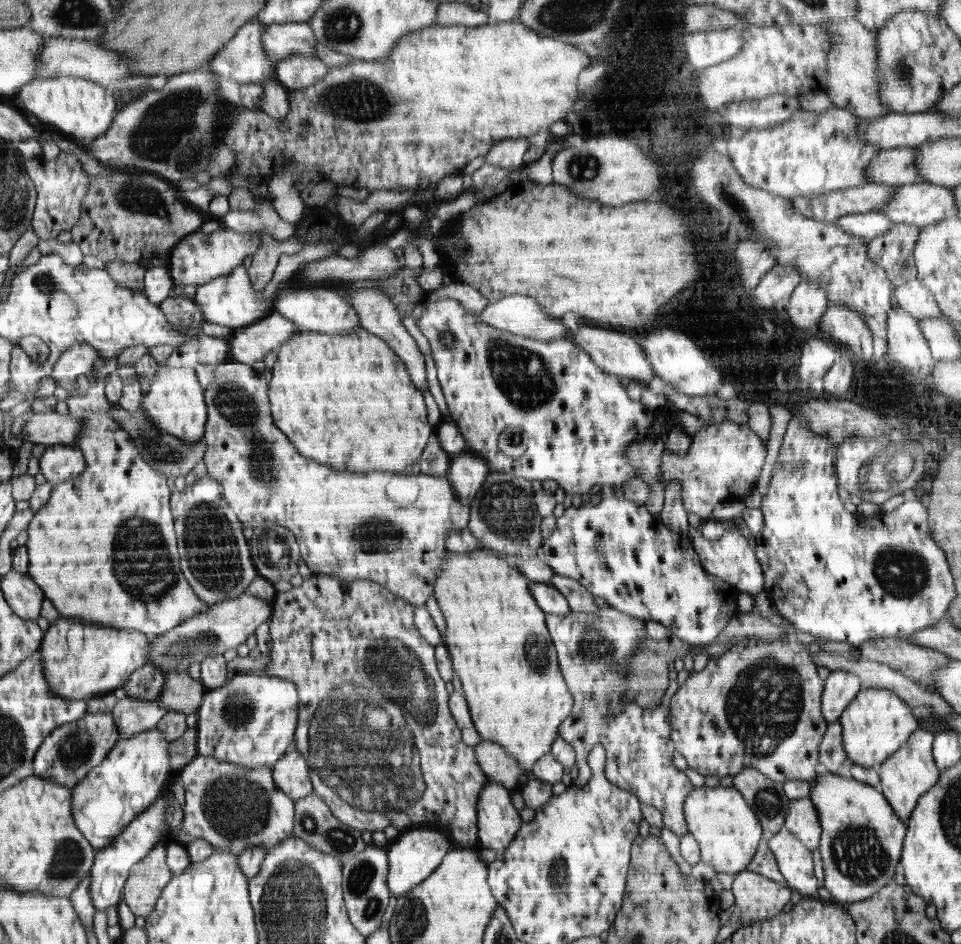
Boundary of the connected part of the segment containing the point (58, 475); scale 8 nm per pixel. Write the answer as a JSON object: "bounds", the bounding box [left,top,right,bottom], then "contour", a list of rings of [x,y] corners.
{"bounds":[39,445,86,485],"contour":[[[48,445],[39,458],[39,470],[47,482],[60,485],[78,478],[86,468],[85,456],[78,448],[70,445]]]}

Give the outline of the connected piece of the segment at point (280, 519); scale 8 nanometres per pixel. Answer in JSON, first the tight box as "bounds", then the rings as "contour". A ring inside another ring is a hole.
{"bounds":[203,360,470,606],"contour":[[[230,360],[216,365],[214,380],[204,390],[208,421],[203,437],[203,461],[208,476],[222,483],[238,520],[252,529],[270,523],[290,529],[299,544],[301,558],[313,572],[322,572],[344,582],[377,582],[414,606],[424,605],[433,596],[434,584],[448,556],[446,538],[454,530],[467,530],[470,504],[461,505],[454,496],[448,473],[434,478],[405,472],[340,472],[306,458],[293,446],[288,435],[272,424],[268,385],[268,380],[252,365]]]}

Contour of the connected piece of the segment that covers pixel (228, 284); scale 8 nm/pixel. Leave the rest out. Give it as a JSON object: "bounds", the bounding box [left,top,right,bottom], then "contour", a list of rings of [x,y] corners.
{"bounds":[193,265,275,329],"contour":[[[244,265],[237,266],[232,272],[217,276],[204,284],[197,286],[193,301],[200,306],[205,322],[228,326],[231,329],[250,326],[274,312],[275,296],[264,296],[261,291],[252,287],[249,274]]]}

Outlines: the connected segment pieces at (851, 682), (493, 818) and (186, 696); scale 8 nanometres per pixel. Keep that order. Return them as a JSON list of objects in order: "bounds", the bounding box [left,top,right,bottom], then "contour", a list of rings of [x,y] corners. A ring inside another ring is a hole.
[{"bounds":[821,671,861,723],"contour":[[[832,671],[825,680],[821,695],[821,712],[825,723],[839,721],[860,690],[861,681],[853,672]]]},{"bounds":[477,778,523,857],"contour":[[[489,778],[489,784],[481,793],[477,807],[479,847],[490,848],[498,857],[509,848],[518,830],[521,830],[520,824],[523,824],[506,790],[500,783]]]},{"bounds":[160,671,206,713],"contour":[[[173,671],[165,675],[165,686],[160,699],[167,712],[190,713],[195,710],[206,689],[189,676],[188,671]]]}]

